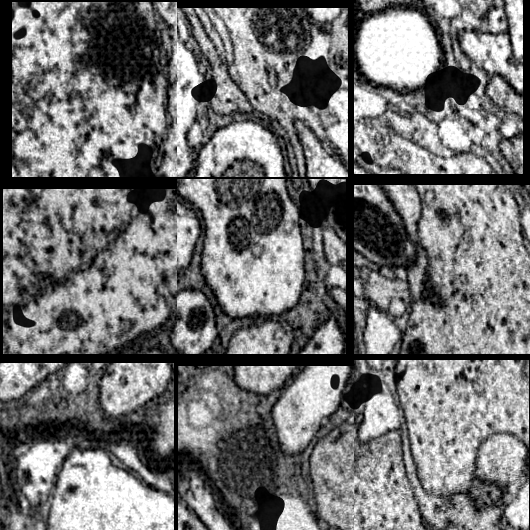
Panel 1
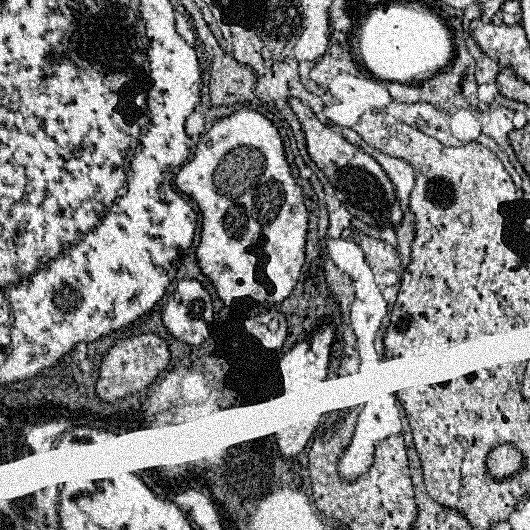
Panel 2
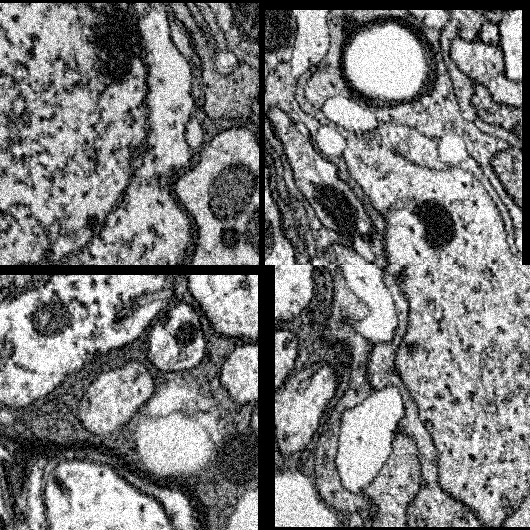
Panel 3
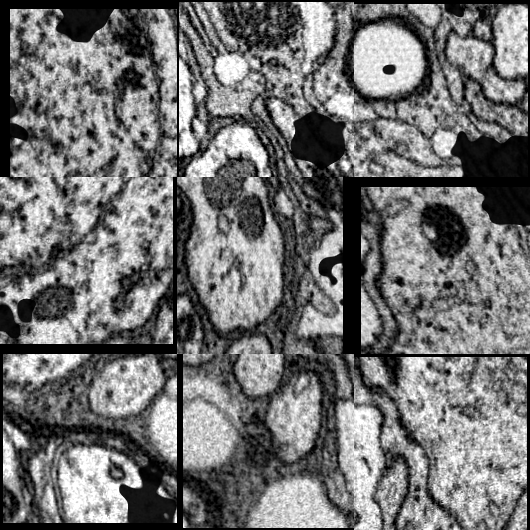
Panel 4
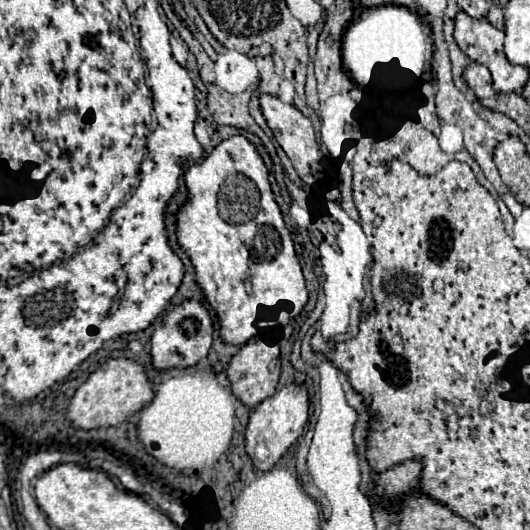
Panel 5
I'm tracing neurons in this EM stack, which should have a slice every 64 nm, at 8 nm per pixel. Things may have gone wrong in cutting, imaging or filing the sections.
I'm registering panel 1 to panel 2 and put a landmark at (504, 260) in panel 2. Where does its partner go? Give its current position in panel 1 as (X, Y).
(510, 290)

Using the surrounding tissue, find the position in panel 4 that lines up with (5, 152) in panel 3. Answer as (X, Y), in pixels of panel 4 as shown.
(24, 166)

